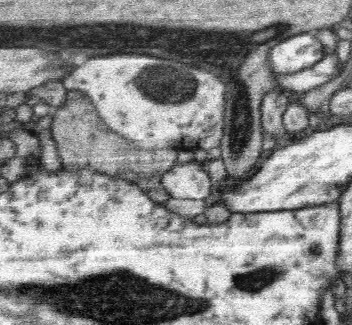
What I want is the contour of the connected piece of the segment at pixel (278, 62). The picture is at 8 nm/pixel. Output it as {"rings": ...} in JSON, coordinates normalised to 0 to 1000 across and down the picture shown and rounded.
{"rings":[[[878,95],[781,138],[761,163],[761,185],[778,228],[810,231],[889,206],[920,166],[918,135],[898,117],[895,95]]]}

